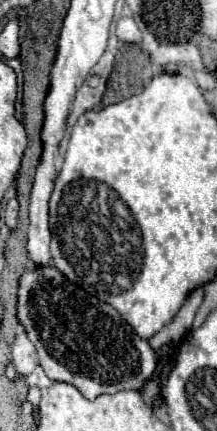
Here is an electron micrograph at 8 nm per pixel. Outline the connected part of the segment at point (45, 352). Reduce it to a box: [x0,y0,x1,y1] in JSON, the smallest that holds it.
[17,267,155,401]

